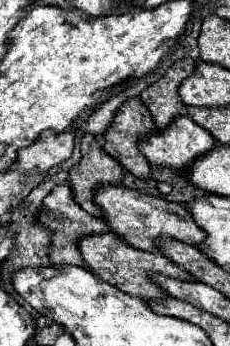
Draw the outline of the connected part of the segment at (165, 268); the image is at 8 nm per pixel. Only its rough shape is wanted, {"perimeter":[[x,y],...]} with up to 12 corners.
{"perimeter":[[113,232],[77,242],[87,268],[143,300],[167,294],[147,272],[187,278],[161,252]]}

